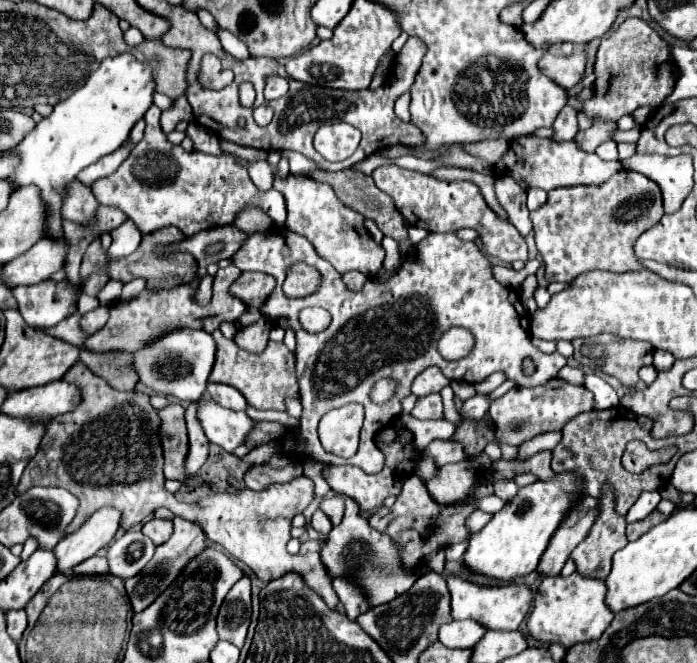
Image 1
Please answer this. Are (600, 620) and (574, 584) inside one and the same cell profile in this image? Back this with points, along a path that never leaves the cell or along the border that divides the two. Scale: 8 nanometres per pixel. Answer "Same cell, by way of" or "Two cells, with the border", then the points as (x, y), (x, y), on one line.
Same cell, by way of (596, 597)

